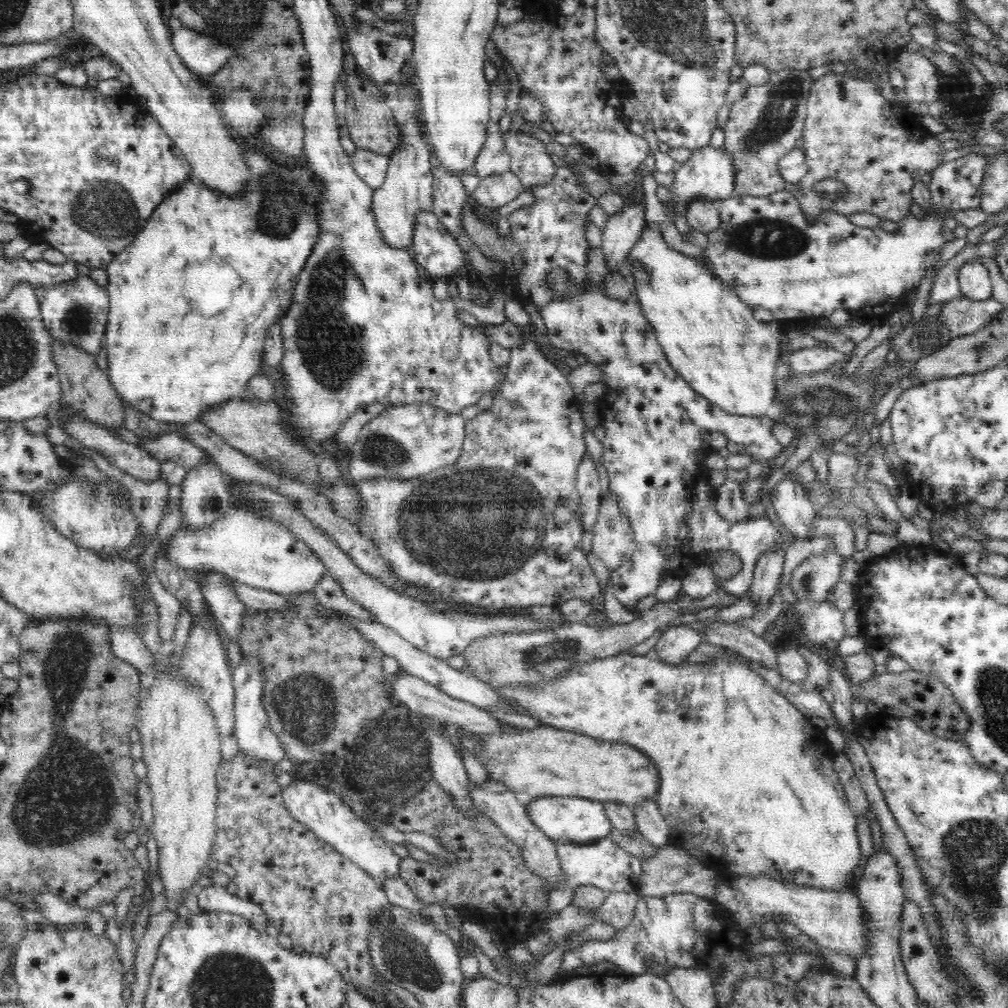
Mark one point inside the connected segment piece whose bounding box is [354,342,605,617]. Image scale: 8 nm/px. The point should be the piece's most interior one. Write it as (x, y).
(519, 460)

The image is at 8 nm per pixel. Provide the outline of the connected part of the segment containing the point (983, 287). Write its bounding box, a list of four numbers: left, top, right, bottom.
[959,260,992,301]

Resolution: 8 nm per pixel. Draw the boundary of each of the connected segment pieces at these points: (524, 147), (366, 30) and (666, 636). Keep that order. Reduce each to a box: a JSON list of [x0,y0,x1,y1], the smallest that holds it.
[[503,130,556,192],[348,23,414,89],[652,626,703,665]]

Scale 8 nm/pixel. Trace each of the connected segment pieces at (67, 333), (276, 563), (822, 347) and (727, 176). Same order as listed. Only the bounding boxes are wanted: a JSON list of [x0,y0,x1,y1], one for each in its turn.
[[34,276,109,355],[161,508,328,595],[786,343,854,375],[670,146,736,210]]

